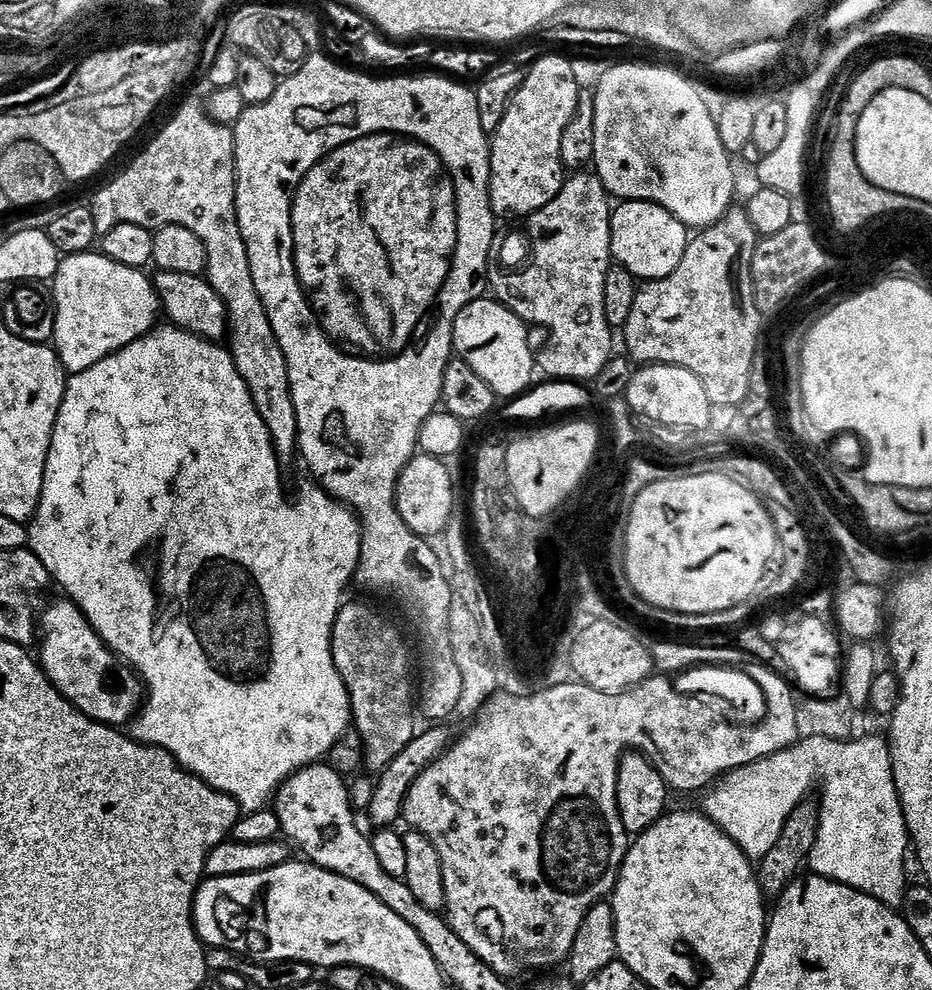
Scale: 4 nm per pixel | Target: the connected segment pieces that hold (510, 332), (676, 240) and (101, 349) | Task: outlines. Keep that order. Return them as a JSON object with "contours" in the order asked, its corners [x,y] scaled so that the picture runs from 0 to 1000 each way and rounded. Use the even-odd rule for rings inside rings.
{"contours":[[[[520,301],[504,305],[504,309],[500,309],[496,317],[491,317],[487,325],[485,351],[488,359],[498,364],[500,370],[504,370],[504,374],[509,374],[509,378],[513,378],[513,382],[517,382],[517,386],[521,386],[521,390],[526,390],[526,394],[532,396],[533,401],[553,402],[567,395],[572,387],[571,375],[574,377],[577,372],[573,363],[573,352],[571,356],[571,347],[567,344],[567,335],[569,335],[568,328],[553,319],[542,307],[538,307],[531,301]]],[[[671,202],[656,211],[657,216],[657,261],[683,284],[694,285],[715,281],[727,273],[727,265],[736,257],[740,231],[723,216],[696,202]]],[[[103,253],[70,258],[65,262],[60,278],[54,284],[54,290],[60,310],[56,343],[70,377],[97,374],[97,370],[109,366],[109,362],[139,349],[139,345],[152,341],[168,330],[167,315],[170,319],[173,314],[172,301],[167,298],[166,286],[159,277],[149,271],[131,269]]]]}

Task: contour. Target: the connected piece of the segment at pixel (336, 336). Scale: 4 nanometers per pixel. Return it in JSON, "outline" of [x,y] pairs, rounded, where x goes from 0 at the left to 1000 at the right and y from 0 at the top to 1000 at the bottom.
{"outline":[[[405,135],[401,137],[389,137],[374,145],[368,145],[366,149],[357,152],[353,158],[347,158],[339,167],[324,180],[324,184],[318,190],[318,198],[313,201],[313,239],[315,240],[315,265],[318,266],[318,276],[322,282],[322,287],[326,290],[326,296],[329,297],[335,311],[339,314],[339,319],[343,323],[343,330],[349,332],[362,347],[372,349],[379,357],[389,358],[395,362],[415,362],[424,360],[433,355],[443,346],[442,338],[446,335],[446,330],[455,323],[455,318],[460,318],[461,312],[469,306],[474,289],[481,280],[481,274],[485,268],[485,259],[489,256],[489,245],[491,244],[491,220],[489,219],[489,193],[485,187],[485,179],[481,177],[481,172],[475,164],[468,159],[467,154],[462,154],[456,145],[448,145],[444,141],[437,140],[424,135]]]}

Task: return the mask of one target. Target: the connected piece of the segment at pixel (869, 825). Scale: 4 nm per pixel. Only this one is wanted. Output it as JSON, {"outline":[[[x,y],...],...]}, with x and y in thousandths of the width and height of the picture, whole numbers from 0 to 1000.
{"outline":[[[947,742],[927,743],[924,747],[864,743],[835,762],[826,762],[805,774],[780,781],[759,801],[761,804],[755,808],[754,819],[800,862],[804,869],[813,871],[823,861],[830,859],[839,834],[843,834],[854,815],[868,807],[867,799],[879,788],[884,788],[880,792],[878,807],[880,833],[865,870],[866,876],[874,884],[933,903],[933,907],[946,911],[952,917],[965,918],[976,896],[974,881],[970,878],[970,868],[976,865],[976,845],[957,781],[957,762]]]}

